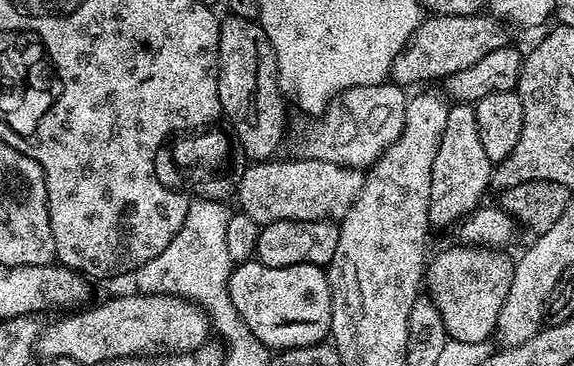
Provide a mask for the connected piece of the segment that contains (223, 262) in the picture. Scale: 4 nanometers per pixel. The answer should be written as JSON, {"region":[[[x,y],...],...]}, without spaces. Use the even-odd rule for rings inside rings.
{"region":[[[194,198],[190,201],[188,216],[180,232],[173,238],[164,252],[153,257],[133,273],[135,289],[142,294],[176,295],[189,298],[202,306],[212,320],[232,318],[244,330],[249,330],[243,318],[236,312],[230,296],[230,278],[234,263],[228,251],[225,235],[231,209],[227,203],[208,201],[207,198]]]}

